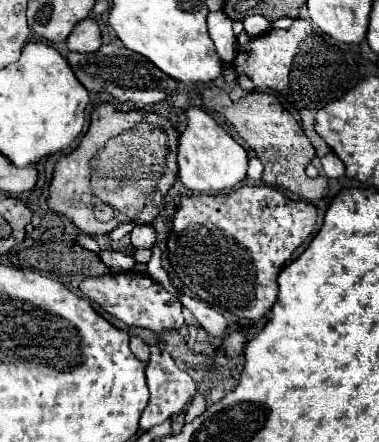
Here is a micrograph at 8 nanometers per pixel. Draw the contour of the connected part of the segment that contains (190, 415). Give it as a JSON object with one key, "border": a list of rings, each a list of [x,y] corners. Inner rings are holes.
{"border":[[[196,395],[190,403],[188,403],[188,409],[184,413],[184,423],[190,423],[194,421],[198,415],[202,415],[206,411],[206,399],[202,395]]]}

